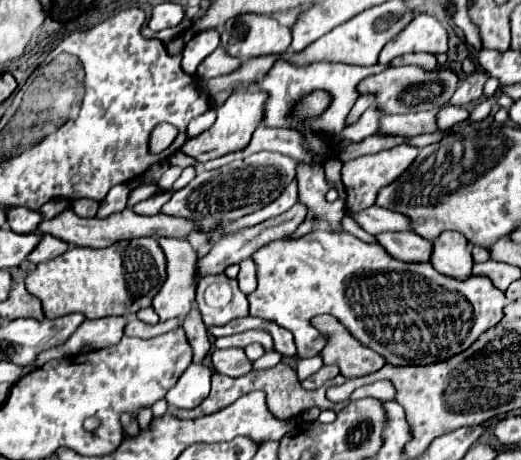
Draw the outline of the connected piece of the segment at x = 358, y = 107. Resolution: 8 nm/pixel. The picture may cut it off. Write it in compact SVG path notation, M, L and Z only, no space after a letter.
M363 94L363 96L359 96L359 100L355 102L355 106L353 106L353 110L351 110L351 114L349 114L349 118L347 118L347 124L351 122L351 120L355 120L355 118L359 118L371 104L373 104L373 100L375 100L375 96L373 94Z

